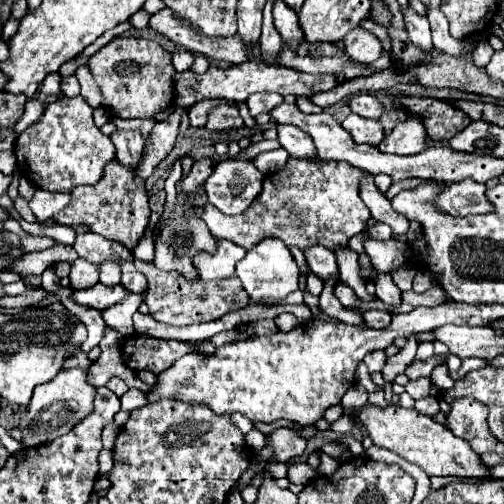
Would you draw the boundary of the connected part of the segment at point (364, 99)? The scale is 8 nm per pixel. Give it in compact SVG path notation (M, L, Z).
M358 94L358 96L350 98L348 104L350 104L352 112L356 112L358 116L372 118L372 120L380 120L384 116L384 112L386 112L382 102L374 94Z

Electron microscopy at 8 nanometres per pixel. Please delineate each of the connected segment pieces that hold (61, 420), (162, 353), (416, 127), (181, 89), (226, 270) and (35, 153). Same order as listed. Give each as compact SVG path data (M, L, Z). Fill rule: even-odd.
M62 370L52 382L40 384L36 392L32 394L32 400L28 404L26 414L20 420L20 428L24 432L22 444L28 446L38 446L42 440L54 440L66 432L70 432L80 420L92 414L92 404L96 396L96 386L88 382L88 372L86 370Z
M128 336L122 344L124 360L132 370L150 370L160 374L162 370L170 368L180 356L188 352L204 352L214 354L216 348L212 344L194 346L190 342L176 342L176 340L160 340L150 336Z
M408 114L408 118L404 122L398 122L396 128L384 136L384 140L378 144L380 152L386 154L402 154L402 156L410 156L410 154L418 154L426 148L426 128L422 122L422 116L412 116Z
M260 60L244 62L230 66L226 70L210 66L204 74L194 74L192 70L178 72L176 74L176 92L174 92L174 104L190 108L192 104L204 100L204 98L230 98L238 102L246 102L246 98L254 92L278 92L282 96L286 94L296 94L296 96L312 96L314 92L326 92L336 86L334 76L314 76L314 74L304 74L296 72L294 68L284 68L284 66L268 66Z
M218 240L216 252L198 252L194 256L194 268L200 280L224 280L234 274L234 266L244 254L246 250L230 240Z
M64 96L48 104L44 116L28 126L16 140L14 154L22 176L50 192L70 192L82 184L96 184L104 176L108 162L116 160L116 148L94 124L92 112L94 108L82 96Z

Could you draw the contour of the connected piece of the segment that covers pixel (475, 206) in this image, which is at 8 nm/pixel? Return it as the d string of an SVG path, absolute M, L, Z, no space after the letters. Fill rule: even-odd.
M460 180L456 184L448 184L448 188L436 198L436 206L452 216L486 214L492 212L492 204L488 204L484 192L484 184L474 180Z

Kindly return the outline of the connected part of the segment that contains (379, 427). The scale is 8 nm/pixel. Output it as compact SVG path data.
M366 404L362 408L354 410L356 424L364 424L372 442L380 448L392 450L398 456L406 458L408 462L420 466L428 476L456 476L456 478L468 478L474 482L494 480L490 474L490 468L482 464L480 454L472 452L472 446L464 440L452 434L450 428L438 424L434 418L418 414L414 408L406 410L398 404L378 408L372 404Z

